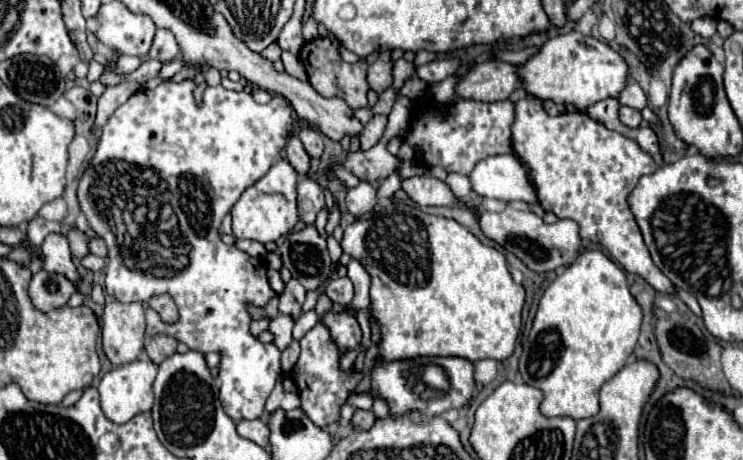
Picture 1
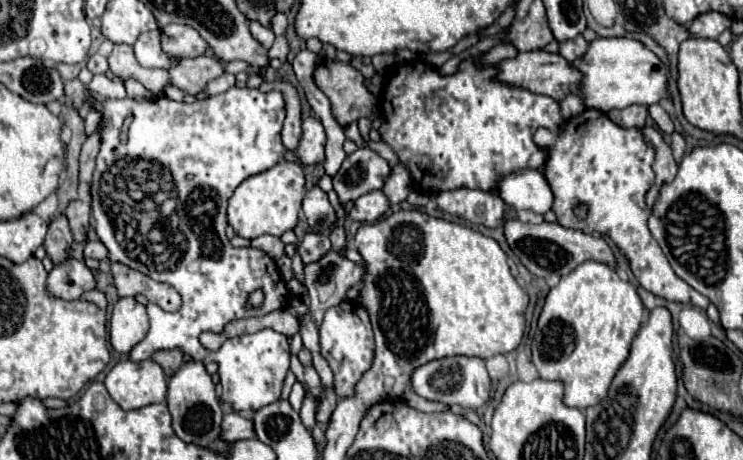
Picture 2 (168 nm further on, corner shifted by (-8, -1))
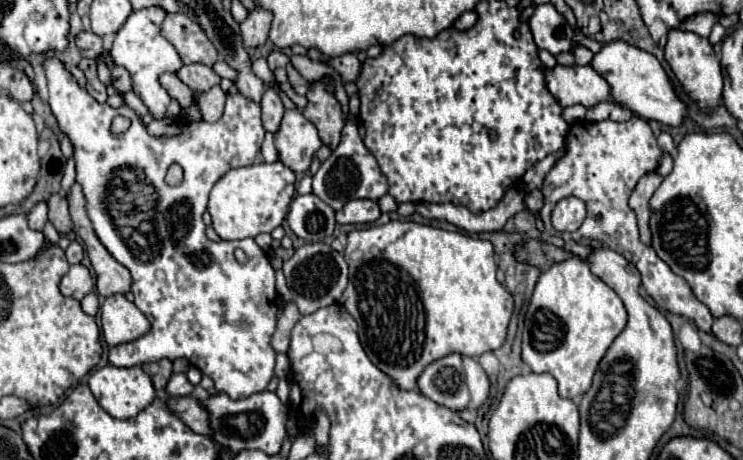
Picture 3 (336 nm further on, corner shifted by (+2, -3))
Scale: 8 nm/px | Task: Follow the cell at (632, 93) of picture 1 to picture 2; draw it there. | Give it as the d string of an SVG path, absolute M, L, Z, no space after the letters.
M652 105L652 107L648 109L648 113L650 113L650 117L654 119L654 123L662 129L662 133L664 133L664 135L672 135L674 125L672 125L672 121L670 121L668 113L666 113L660 105Z

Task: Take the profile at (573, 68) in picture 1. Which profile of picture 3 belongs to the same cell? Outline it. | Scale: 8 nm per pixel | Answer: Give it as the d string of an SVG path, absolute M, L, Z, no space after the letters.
M614 39L594 55L590 65L598 75L606 79L606 83L610 85L612 101L618 103L620 107L630 109L632 113L644 119L654 119L670 127L682 123L686 115L686 105L676 97L674 87L666 77L666 71L652 53L646 53L640 47L634 47L622 39Z

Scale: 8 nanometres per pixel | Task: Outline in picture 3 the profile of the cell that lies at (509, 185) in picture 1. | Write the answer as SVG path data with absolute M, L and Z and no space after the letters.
M536 189L536 191L528 193L528 195L524 197L524 205L526 205L526 207L532 211L532 213L538 213L538 211L542 209L542 205L544 205L542 191L540 191L540 189Z

